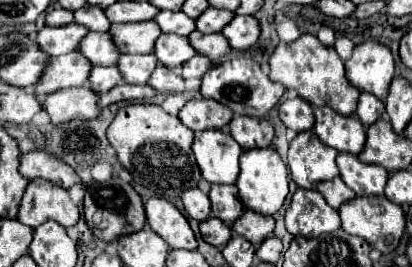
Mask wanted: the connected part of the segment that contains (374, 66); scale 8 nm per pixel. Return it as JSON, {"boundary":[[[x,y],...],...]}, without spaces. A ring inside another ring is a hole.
{"boundary":[[[362,42],[354,46],[352,56],[344,62],[346,78],[358,90],[370,92],[384,100],[390,80],[394,78],[394,58],[388,46],[380,42]]]}

